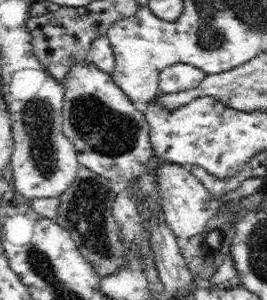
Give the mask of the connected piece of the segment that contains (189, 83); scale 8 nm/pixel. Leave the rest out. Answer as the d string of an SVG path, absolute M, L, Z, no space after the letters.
M178 63L160 72L159 91L172 94L197 88L207 75L196 66Z

